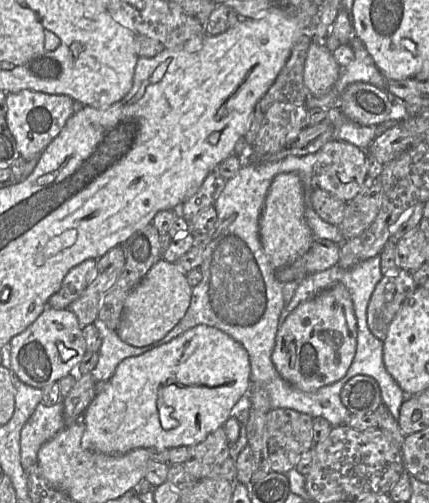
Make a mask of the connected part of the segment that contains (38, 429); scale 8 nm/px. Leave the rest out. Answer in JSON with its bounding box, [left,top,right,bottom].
[20,401,65,471]

